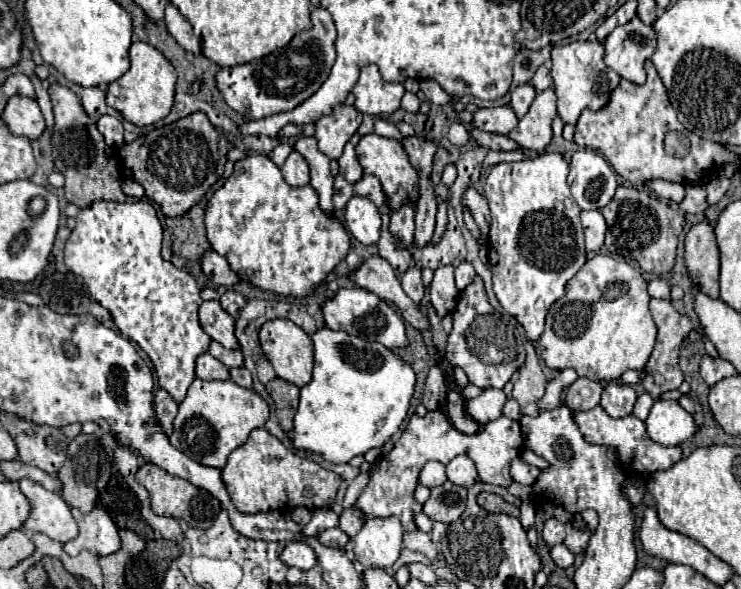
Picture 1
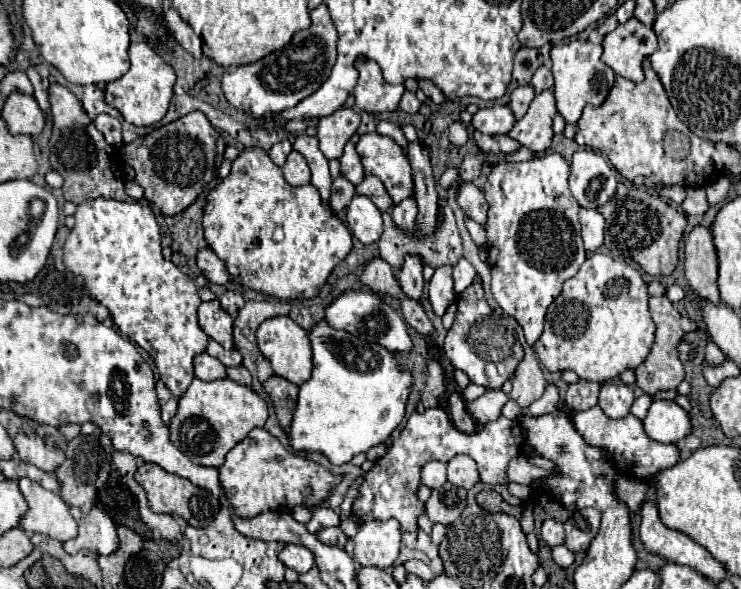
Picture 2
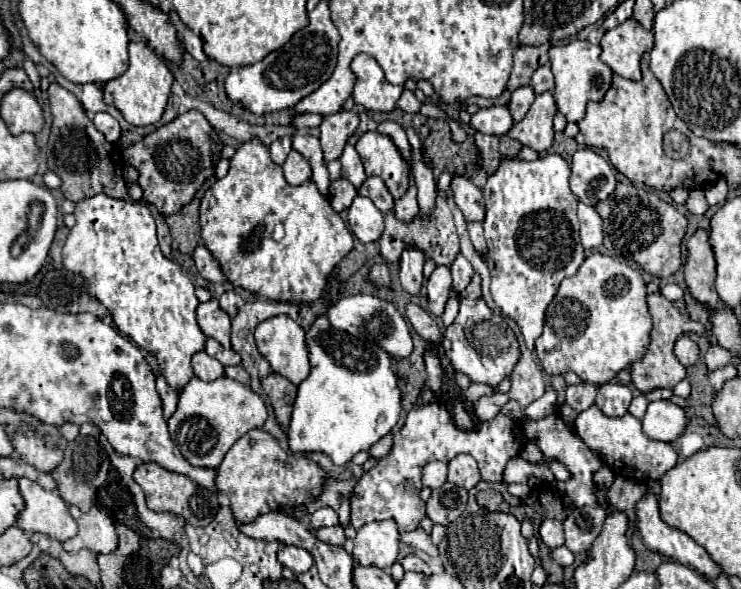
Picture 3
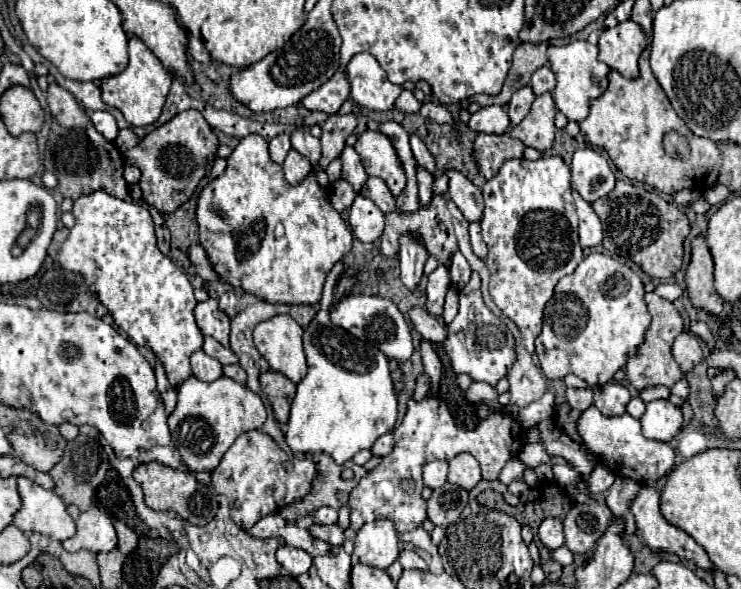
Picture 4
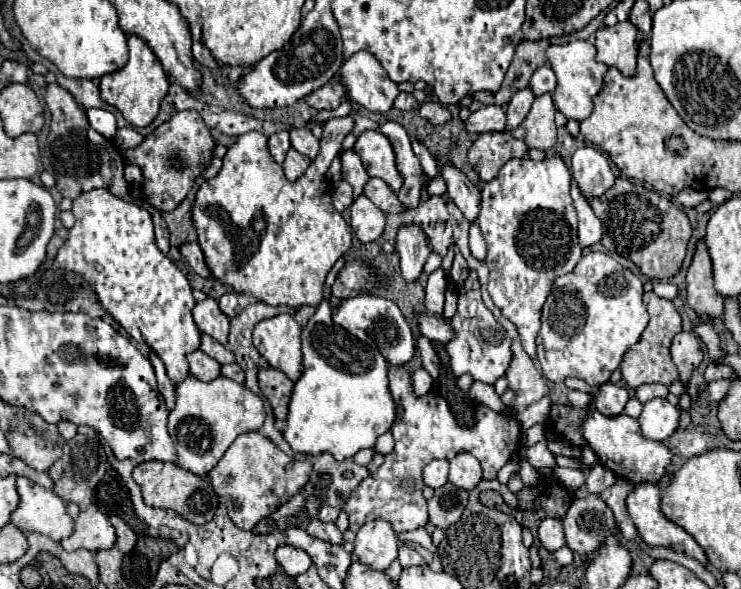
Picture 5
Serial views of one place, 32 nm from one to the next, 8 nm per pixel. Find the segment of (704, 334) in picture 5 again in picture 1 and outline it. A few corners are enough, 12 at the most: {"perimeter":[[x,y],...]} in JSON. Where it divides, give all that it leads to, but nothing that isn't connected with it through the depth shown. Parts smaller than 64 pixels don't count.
{"perimeter":[[650,300],[658,328],[642,386],[660,400],[678,390],[678,350],[692,331],[688,316]]}

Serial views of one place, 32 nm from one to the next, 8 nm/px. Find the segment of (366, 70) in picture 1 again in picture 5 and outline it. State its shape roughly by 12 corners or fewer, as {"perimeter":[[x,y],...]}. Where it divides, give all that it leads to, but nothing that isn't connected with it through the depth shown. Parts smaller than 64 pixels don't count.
{"perimeter":[[370,52],[340,68],[348,98],[388,112],[398,86]]}

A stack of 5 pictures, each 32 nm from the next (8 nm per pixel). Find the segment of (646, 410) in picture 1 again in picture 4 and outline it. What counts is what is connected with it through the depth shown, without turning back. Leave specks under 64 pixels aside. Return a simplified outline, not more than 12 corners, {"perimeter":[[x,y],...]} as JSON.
{"perimeter":[[640,396],[628,402],[628,414],[642,418],[646,402]]}

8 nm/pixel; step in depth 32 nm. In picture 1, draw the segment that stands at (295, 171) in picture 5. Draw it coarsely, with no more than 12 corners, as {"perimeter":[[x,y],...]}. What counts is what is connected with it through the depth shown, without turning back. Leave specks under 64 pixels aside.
{"perimeter":[[292,150],[282,166],[290,186],[306,186],[310,170],[304,156]]}

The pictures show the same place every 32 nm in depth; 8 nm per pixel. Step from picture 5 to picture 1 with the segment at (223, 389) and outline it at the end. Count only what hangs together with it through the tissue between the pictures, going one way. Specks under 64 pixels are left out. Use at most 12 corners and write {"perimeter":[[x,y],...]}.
{"perimeter":[[196,378],[170,444],[222,470],[268,422],[258,392]]}

